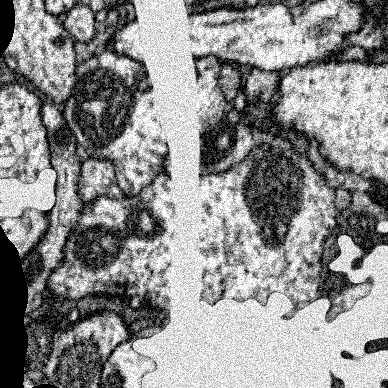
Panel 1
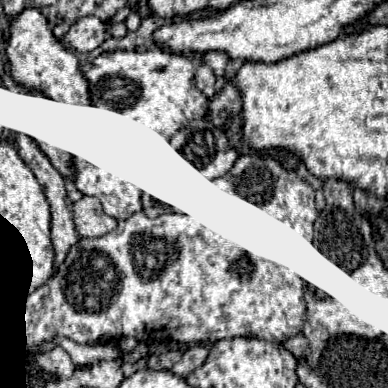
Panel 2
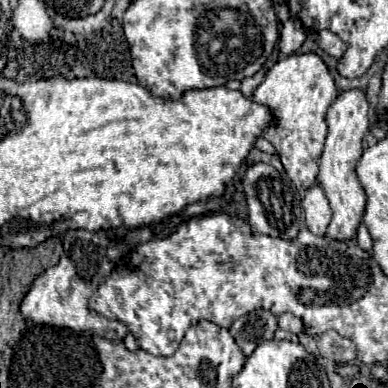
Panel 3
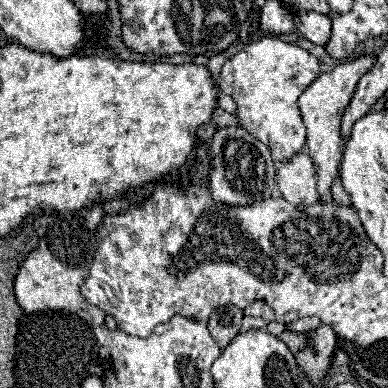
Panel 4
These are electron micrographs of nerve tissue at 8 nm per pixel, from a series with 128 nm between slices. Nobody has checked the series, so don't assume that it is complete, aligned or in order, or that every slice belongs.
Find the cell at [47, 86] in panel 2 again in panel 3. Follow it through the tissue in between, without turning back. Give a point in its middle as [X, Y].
[348, 119]

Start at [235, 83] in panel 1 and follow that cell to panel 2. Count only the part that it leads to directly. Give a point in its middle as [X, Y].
[204, 80]

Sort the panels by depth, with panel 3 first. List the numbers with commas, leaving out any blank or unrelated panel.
3, 4, 2, 1

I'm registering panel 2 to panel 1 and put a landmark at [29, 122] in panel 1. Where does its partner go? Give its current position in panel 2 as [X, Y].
[15, 173]

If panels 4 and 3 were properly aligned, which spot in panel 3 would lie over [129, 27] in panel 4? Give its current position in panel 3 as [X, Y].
[143, 51]

